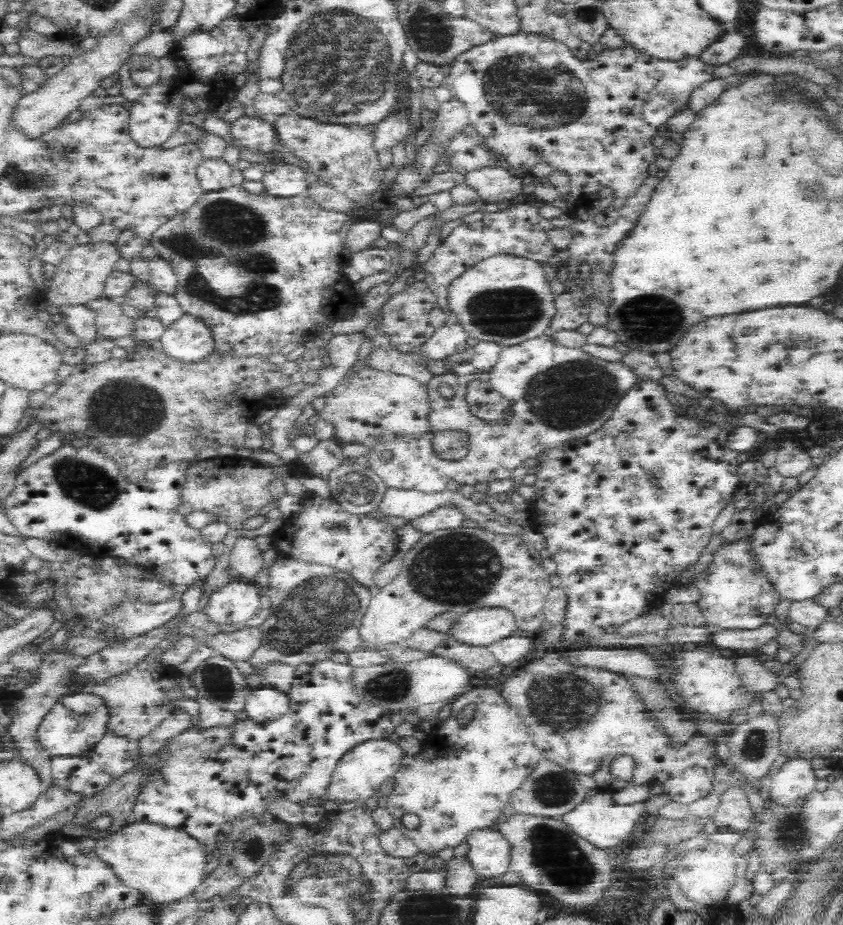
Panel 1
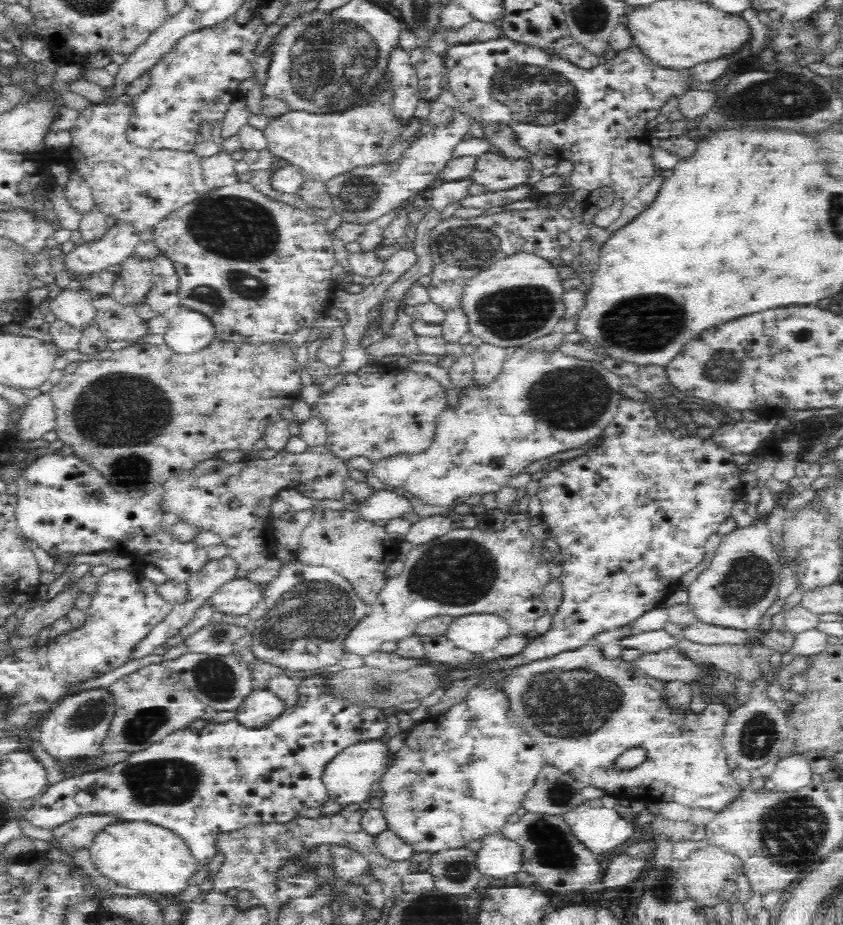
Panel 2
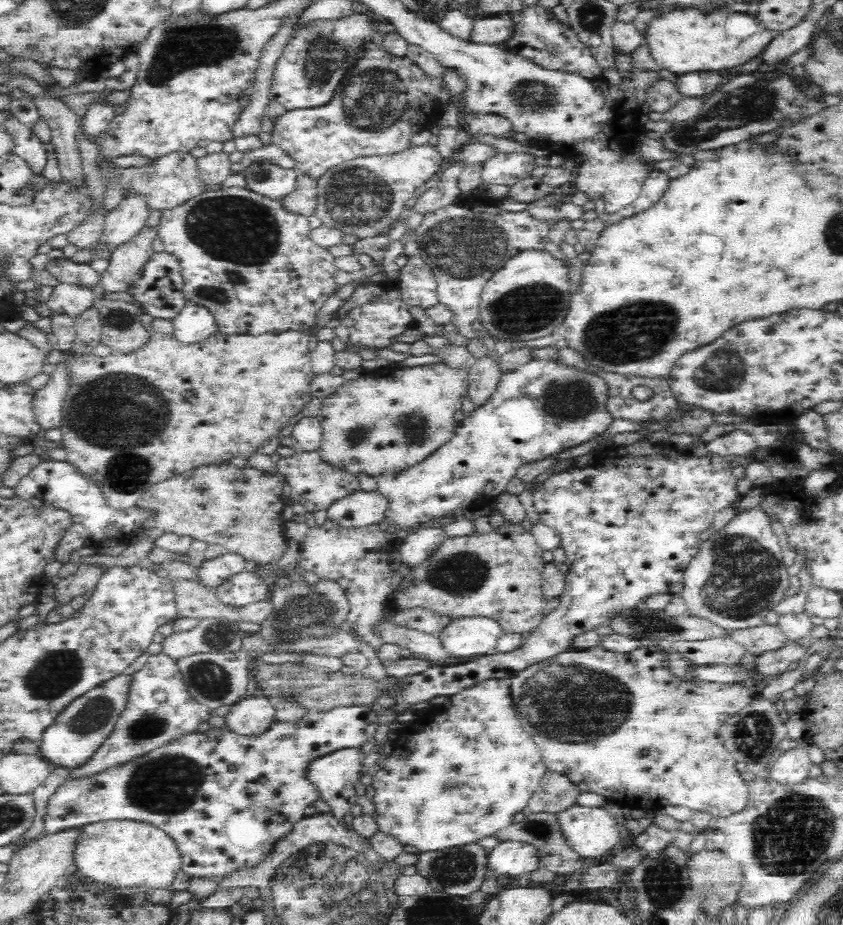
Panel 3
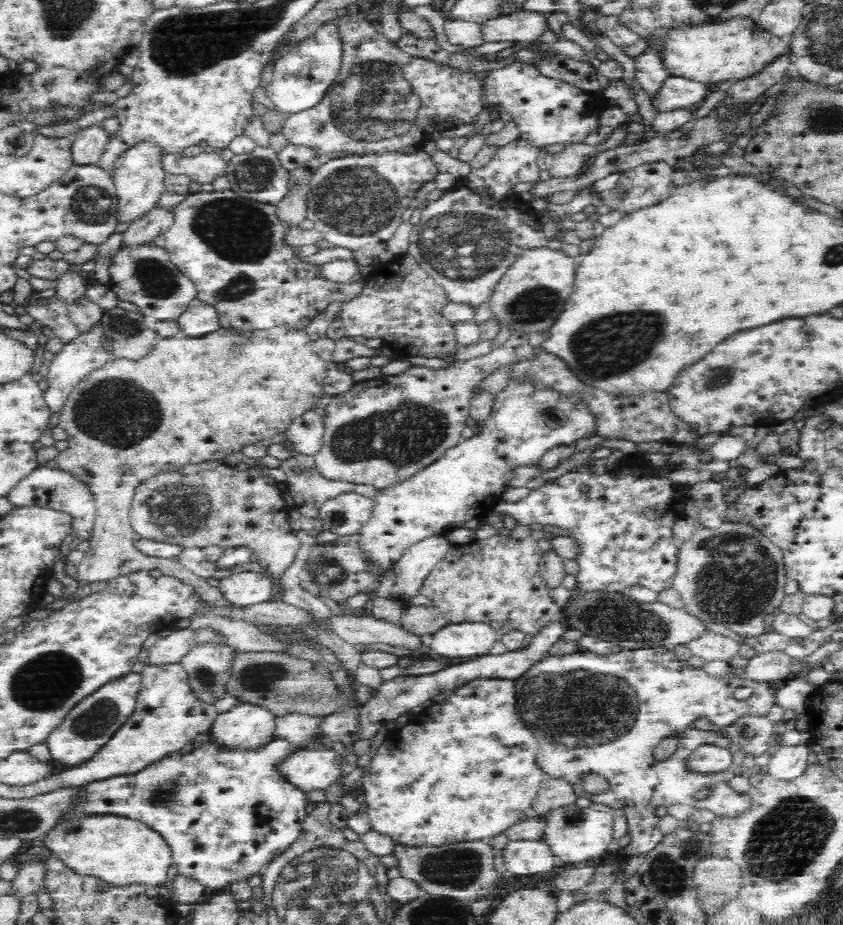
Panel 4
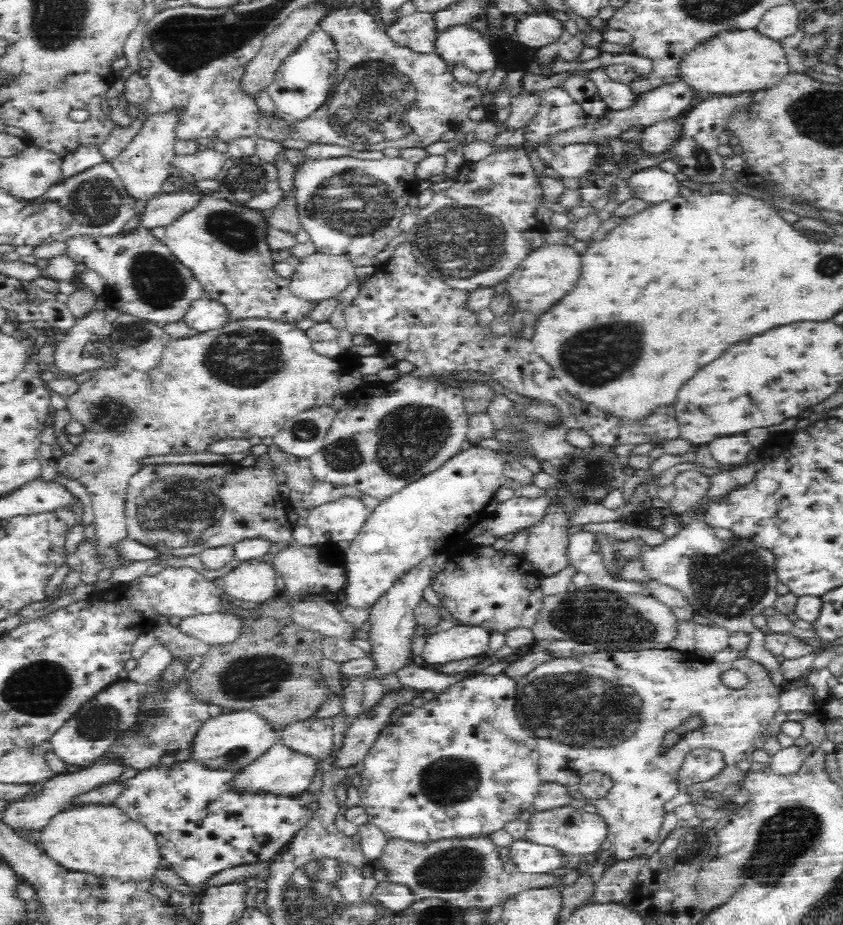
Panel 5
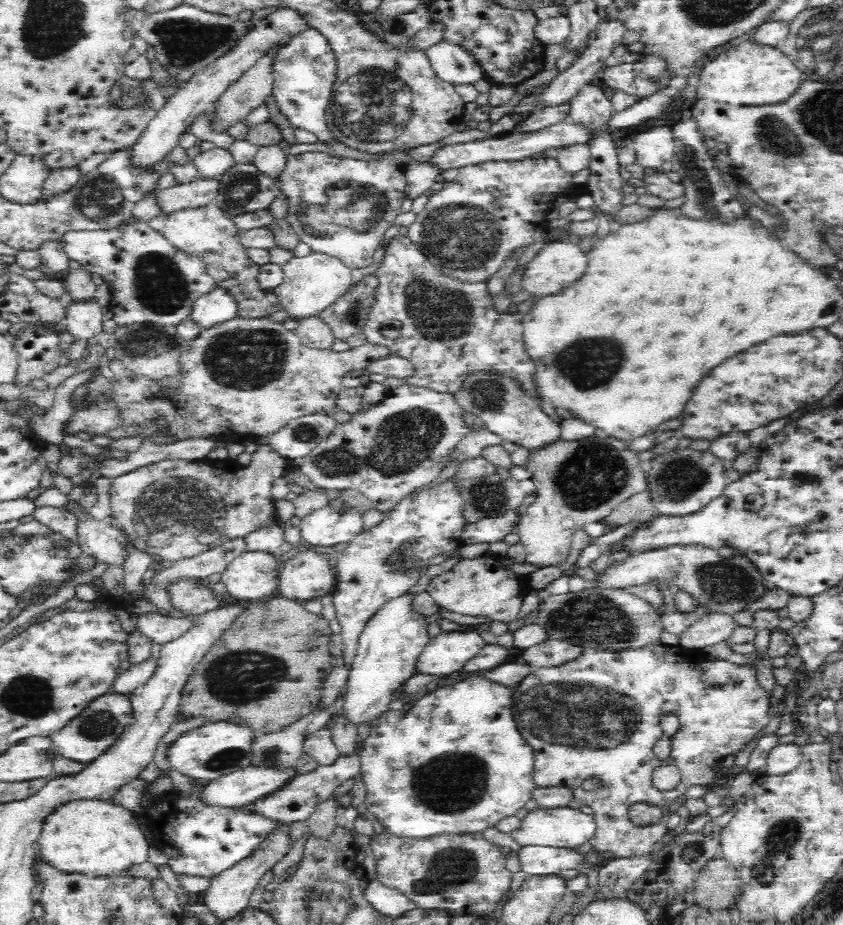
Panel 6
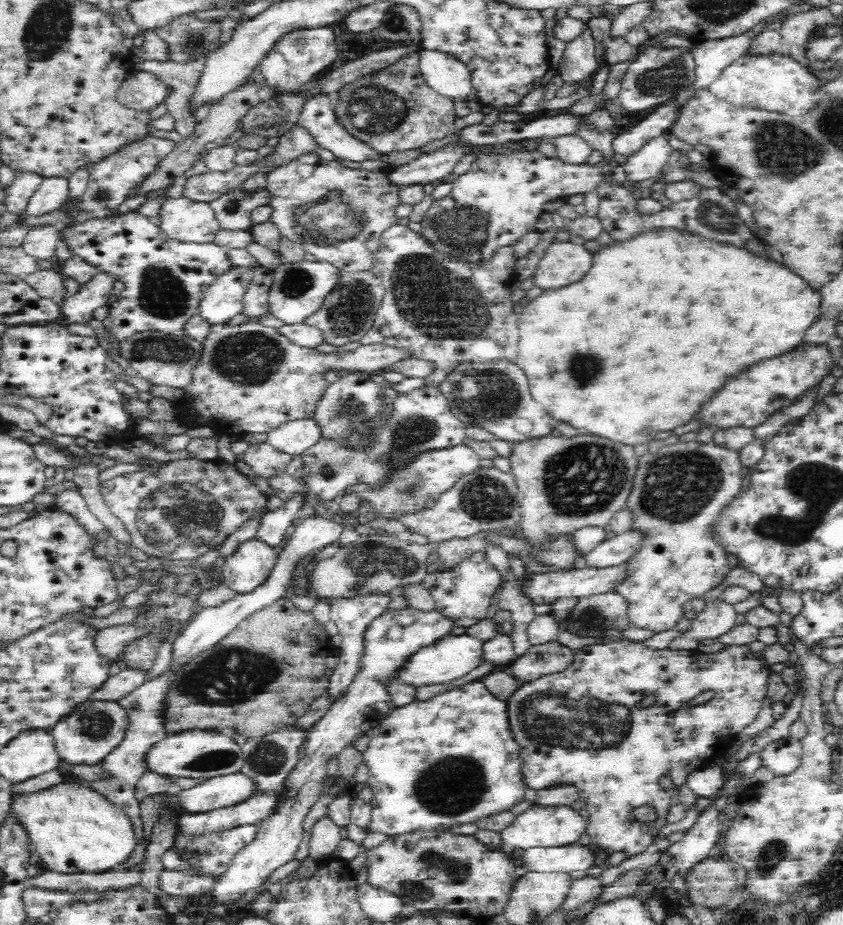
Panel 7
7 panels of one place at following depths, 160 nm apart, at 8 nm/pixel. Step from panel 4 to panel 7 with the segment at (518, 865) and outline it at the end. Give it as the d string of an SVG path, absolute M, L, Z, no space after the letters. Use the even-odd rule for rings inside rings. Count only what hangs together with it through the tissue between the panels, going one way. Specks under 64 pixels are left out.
M570 844L561 847L533 847L518 853L528 872L570 874L574 870L586 870L594 865L595 854L590 846Z

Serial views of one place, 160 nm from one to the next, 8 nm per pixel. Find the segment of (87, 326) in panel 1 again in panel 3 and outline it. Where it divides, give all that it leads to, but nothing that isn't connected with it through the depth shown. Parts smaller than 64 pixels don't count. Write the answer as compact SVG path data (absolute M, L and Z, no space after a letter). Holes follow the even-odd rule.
M59 282L49 296L48 310L76 319L93 306L95 297L92 289Z

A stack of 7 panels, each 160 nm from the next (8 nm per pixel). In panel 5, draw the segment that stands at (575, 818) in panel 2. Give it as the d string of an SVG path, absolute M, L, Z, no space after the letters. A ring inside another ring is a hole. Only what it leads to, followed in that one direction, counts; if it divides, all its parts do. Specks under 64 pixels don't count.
M570 805L552 808L544 812L536 811L528 820L526 840L536 844L551 846L566 856L588 856L600 853L600 846L608 836L608 823L600 813L588 813L583 809L576 809Z

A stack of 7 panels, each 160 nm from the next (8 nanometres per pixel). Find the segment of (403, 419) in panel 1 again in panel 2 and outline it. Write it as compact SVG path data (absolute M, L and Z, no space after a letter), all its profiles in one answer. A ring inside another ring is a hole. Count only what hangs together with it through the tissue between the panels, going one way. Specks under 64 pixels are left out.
M388 364L365 365L357 372L344 376L338 385L323 393L316 403L315 414L326 425L326 447L347 462L352 457L364 456L371 462L398 453L419 453L429 447L435 429L435 416L446 406L446 394L438 381L425 374L396 370L388 374Z

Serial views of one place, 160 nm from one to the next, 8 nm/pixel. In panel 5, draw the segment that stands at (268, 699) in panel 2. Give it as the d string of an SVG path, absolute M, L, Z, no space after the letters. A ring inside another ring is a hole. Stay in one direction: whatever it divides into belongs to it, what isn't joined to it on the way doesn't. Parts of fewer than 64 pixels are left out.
M236 710L230 714L222 713L218 718L214 716L202 724L198 734L194 736L194 742L190 744L190 758L200 759L213 769L244 768L278 742L278 730L263 716L252 710Z

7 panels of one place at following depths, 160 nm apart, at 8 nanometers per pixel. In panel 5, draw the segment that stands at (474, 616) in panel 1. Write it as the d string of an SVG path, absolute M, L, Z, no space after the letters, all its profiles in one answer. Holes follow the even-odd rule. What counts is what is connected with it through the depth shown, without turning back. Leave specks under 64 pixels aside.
M461 625L440 630L426 640L419 657L425 666L439 665L490 653L491 633L480 626Z

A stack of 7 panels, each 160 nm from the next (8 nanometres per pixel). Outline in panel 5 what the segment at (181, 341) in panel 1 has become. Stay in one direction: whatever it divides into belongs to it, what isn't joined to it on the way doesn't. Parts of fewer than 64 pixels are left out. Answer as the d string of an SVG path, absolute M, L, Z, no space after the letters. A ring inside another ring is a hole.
M203 296L191 304L183 321L197 333L203 333L228 324L228 313L219 302Z

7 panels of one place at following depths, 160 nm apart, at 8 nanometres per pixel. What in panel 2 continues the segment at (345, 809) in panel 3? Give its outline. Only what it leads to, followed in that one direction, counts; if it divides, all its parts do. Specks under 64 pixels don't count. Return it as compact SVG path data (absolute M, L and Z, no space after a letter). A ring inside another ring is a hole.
M367 740L356 743L342 752L339 752L328 764L323 772L323 781L327 788L328 796L336 801L340 806L347 804L359 804L366 801L372 795L372 784L378 782L390 766L390 750L386 744L380 740Z

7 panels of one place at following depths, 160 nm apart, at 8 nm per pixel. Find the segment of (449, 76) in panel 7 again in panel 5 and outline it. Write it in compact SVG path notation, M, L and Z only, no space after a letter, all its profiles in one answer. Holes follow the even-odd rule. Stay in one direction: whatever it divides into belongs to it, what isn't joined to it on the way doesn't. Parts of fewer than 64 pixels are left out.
M470 24L441 30L437 34L435 52L450 67L462 65L477 73L494 70L498 65L495 45Z

